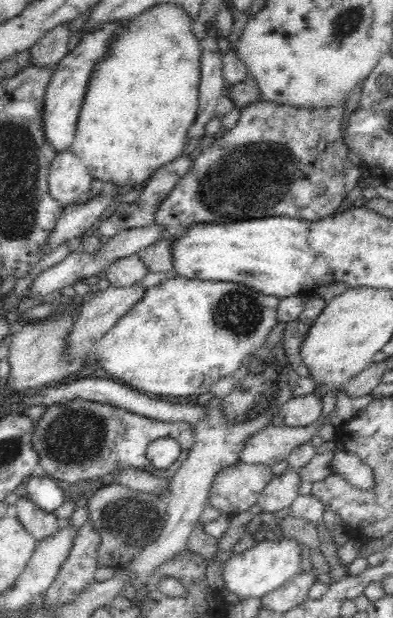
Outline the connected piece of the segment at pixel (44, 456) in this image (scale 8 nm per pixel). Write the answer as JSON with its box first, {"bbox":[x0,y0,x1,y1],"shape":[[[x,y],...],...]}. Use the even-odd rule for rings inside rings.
{"bbox":[31,398,195,484],"shape":[[[73,398],[45,406],[42,414],[31,432],[31,447],[37,453],[37,466],[31,474],[58,478],[69,484],[97,480],[125,469],[144,469],[159,478],[170,479],[185,462],[195,442],[194,430],[187,422],[161,422],[106,402]],[[169,436],[181,445],[179,458],[169,468],[157,470],[148,464],[145,450],[153,440]]]}

